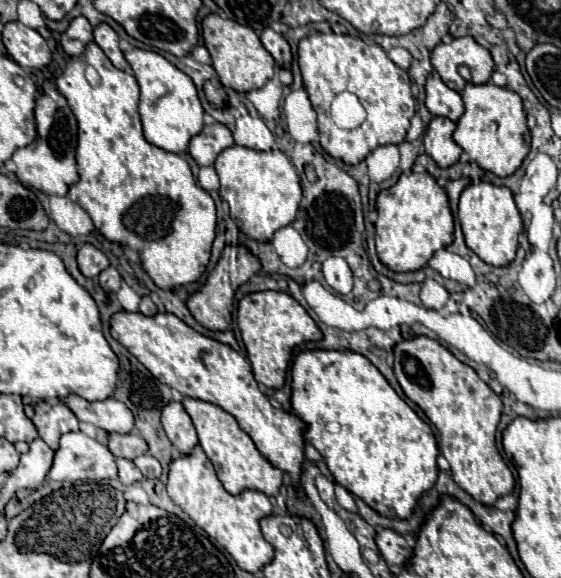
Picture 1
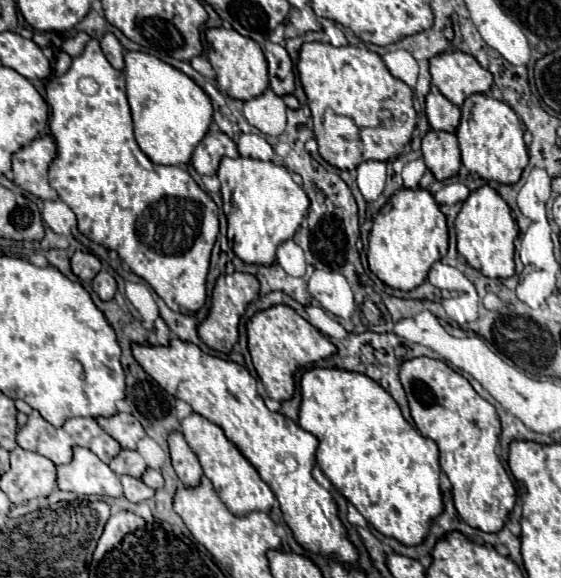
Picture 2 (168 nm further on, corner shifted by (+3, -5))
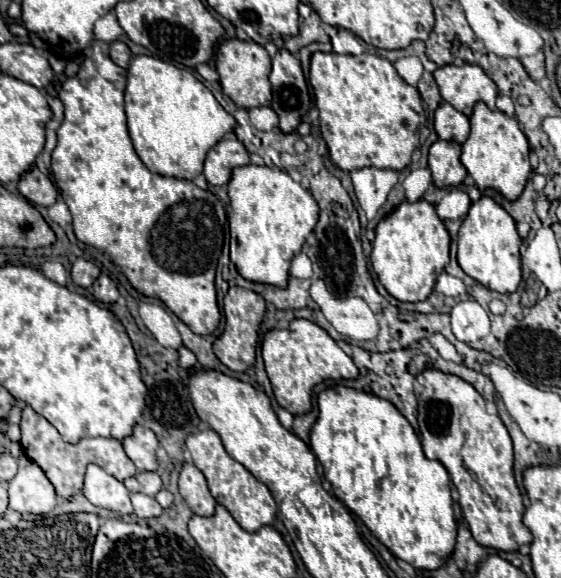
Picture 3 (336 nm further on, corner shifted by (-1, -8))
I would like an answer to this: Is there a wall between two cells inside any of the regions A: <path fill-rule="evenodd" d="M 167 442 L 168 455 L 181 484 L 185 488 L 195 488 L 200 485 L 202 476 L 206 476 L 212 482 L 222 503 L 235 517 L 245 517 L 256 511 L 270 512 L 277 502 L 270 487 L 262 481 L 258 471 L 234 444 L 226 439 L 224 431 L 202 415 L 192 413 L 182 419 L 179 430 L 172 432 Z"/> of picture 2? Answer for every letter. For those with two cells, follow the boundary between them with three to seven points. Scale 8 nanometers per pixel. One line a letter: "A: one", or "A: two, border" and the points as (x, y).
A: two, border (178, 430), (197, 458), (203, 475)

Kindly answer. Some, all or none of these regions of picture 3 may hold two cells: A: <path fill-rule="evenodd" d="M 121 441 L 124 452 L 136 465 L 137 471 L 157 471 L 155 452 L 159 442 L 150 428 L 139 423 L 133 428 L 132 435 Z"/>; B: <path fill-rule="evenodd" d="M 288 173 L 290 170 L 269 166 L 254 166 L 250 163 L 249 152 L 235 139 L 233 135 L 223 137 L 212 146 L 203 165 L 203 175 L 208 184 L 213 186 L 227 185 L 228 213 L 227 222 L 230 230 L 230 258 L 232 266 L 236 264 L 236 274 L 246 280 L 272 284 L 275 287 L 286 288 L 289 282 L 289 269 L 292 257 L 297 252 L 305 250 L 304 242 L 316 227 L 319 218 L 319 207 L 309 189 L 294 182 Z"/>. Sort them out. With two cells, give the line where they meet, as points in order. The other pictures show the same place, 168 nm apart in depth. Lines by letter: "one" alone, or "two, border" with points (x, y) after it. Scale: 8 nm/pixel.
A: one
B: two, border (249, 163), (234, 167), (231, 170), (227, 184)

